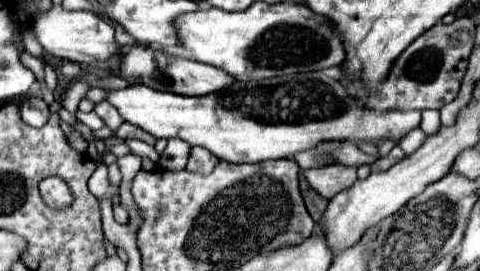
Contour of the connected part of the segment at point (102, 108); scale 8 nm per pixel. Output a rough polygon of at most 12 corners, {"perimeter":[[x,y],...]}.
{"perimeter":[[110,103],[94,105],[96,113],[112,131],[124,123]]}

